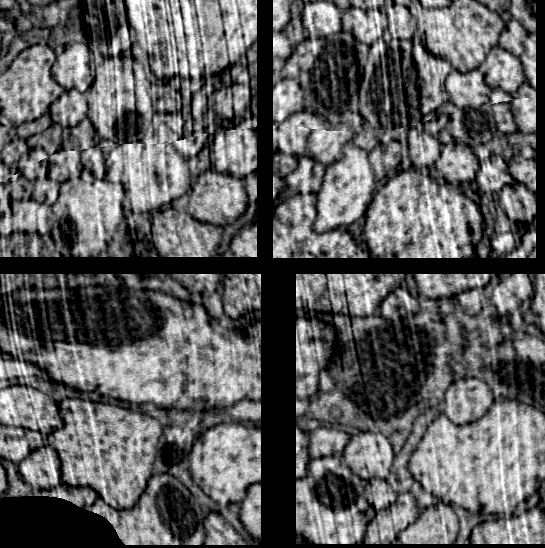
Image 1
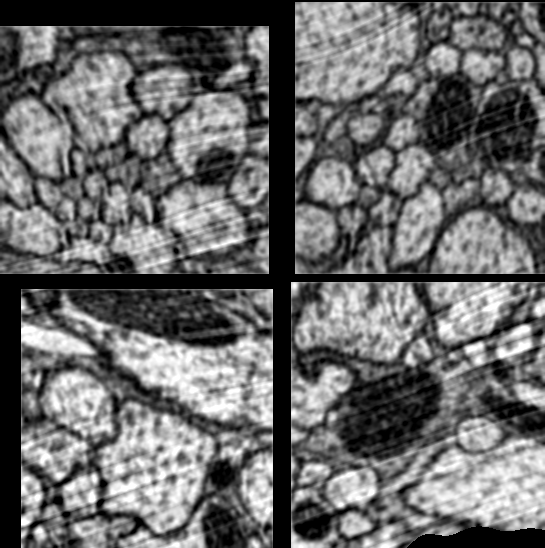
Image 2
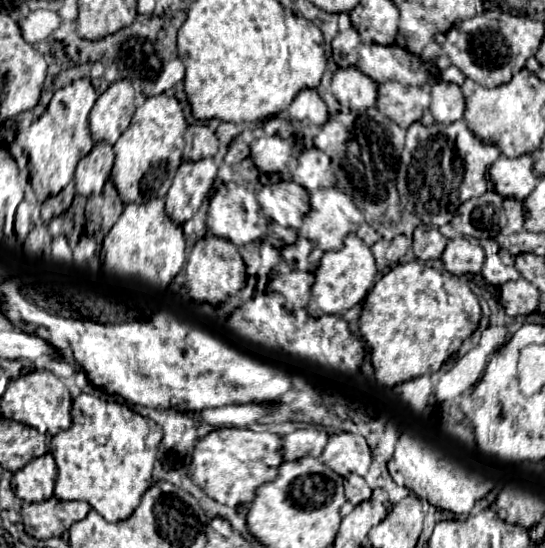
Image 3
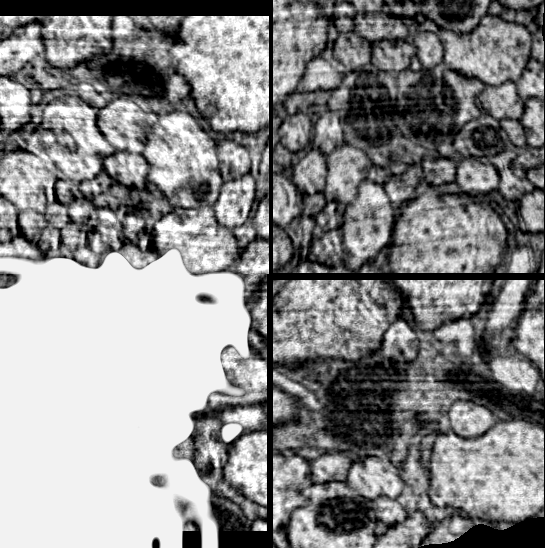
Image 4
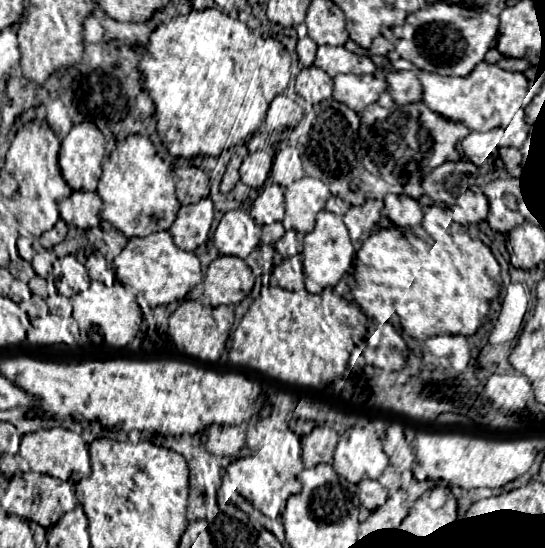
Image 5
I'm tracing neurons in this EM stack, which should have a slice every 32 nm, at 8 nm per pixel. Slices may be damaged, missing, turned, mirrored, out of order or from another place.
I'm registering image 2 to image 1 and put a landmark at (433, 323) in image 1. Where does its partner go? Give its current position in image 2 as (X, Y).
(444, 370)

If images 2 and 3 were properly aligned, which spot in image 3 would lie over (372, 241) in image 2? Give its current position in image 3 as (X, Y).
(286, 284)

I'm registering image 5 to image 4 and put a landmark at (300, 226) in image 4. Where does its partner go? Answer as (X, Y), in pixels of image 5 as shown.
(260, 254)

